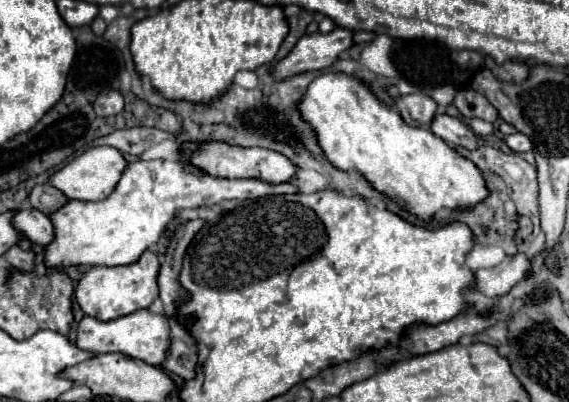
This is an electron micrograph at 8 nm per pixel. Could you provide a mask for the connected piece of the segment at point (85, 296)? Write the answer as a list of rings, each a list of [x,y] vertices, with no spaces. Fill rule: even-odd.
[[[147,250],[141,256],[141,260],[131,266],[115,266],[115,268],[93,266],[93,268],[89,268],[89,272],[79,280],[79,284],[75,288],[75,298],[87,316],[109,322],[109,320],[127,316],[135,310],[149,308],[151,302],[159,296],[157,274],[159,274],[159,260],[157,260],[155,252]]]

